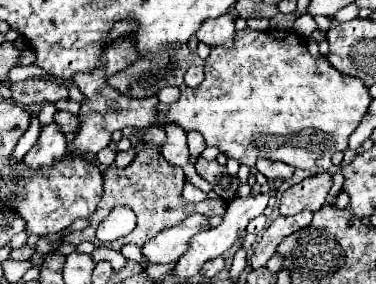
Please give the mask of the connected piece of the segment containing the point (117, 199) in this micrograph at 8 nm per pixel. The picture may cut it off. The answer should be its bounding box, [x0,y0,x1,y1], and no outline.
[64,142,226,250]

